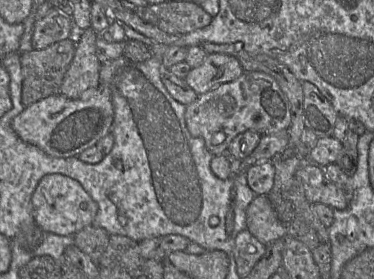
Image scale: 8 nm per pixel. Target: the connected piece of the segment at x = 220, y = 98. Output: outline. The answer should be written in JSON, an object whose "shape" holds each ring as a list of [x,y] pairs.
{"shape":[[[244,72],[238,79],[210,90],[186,106],[185,122],[194,137],[202,138],[214,156],[227,151],[232,140],[245,131],[270,135],[286,131],[291,124],[289,101],[277,81],[263,72]]]}

